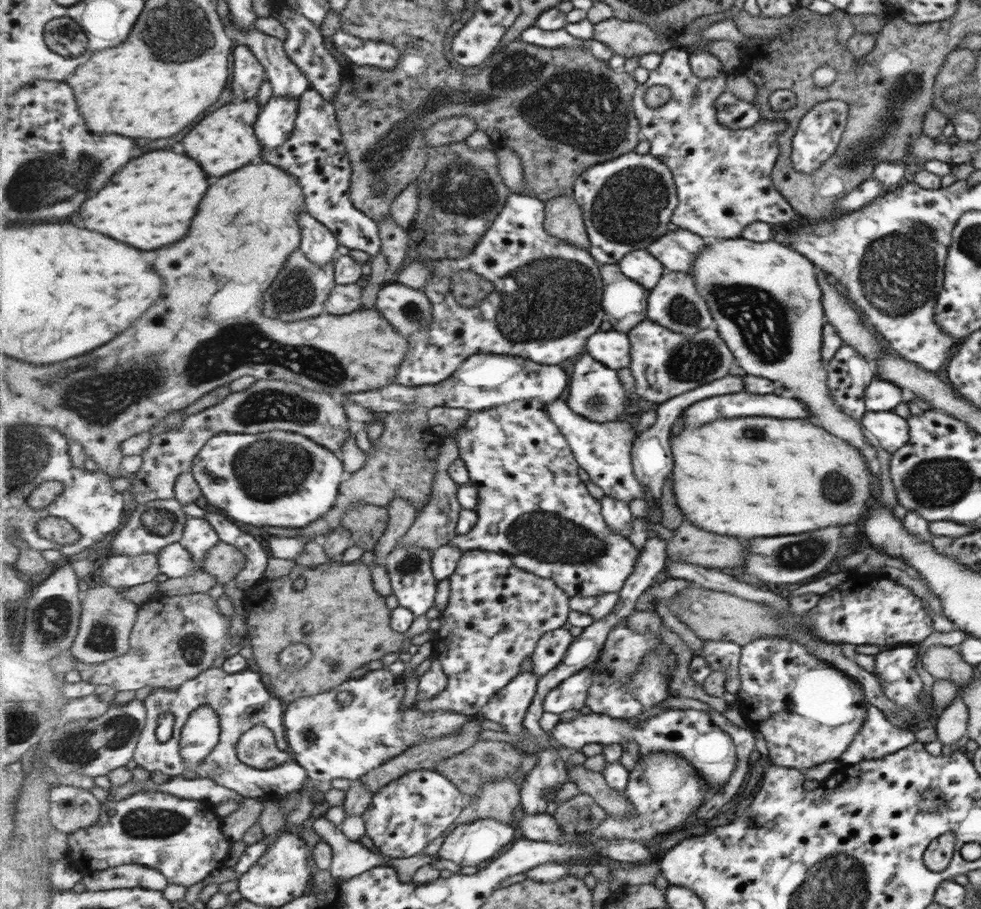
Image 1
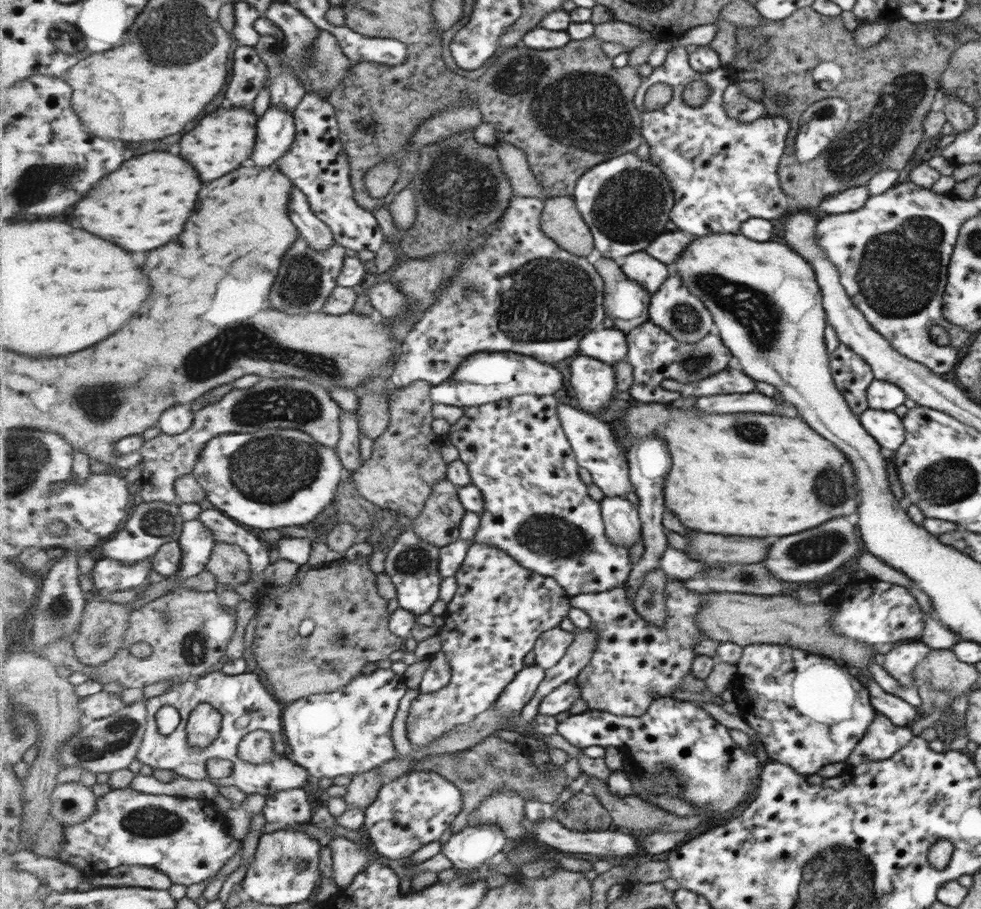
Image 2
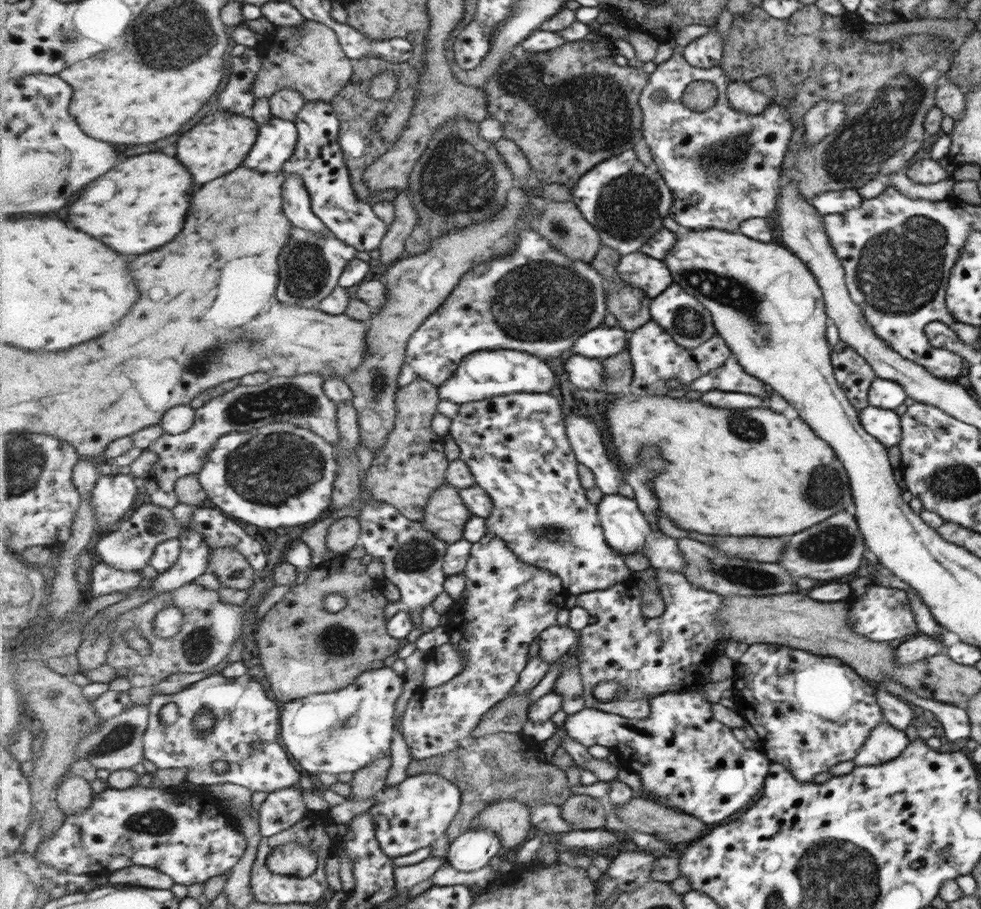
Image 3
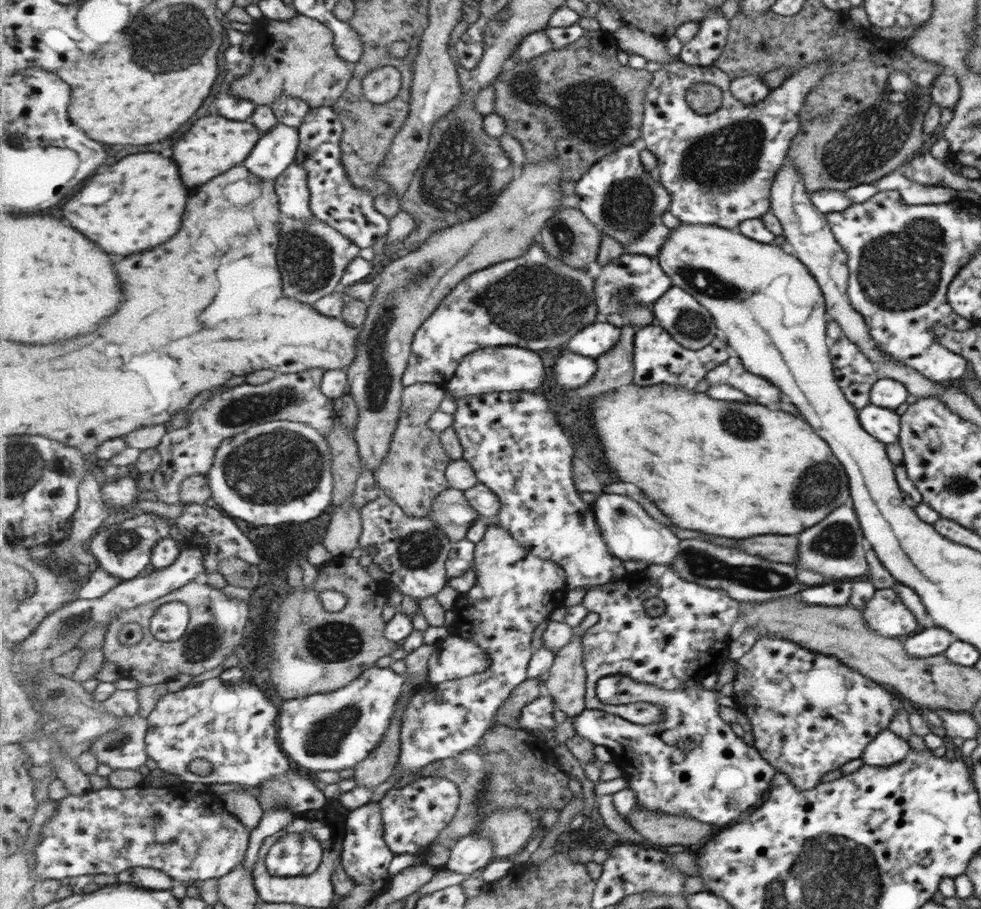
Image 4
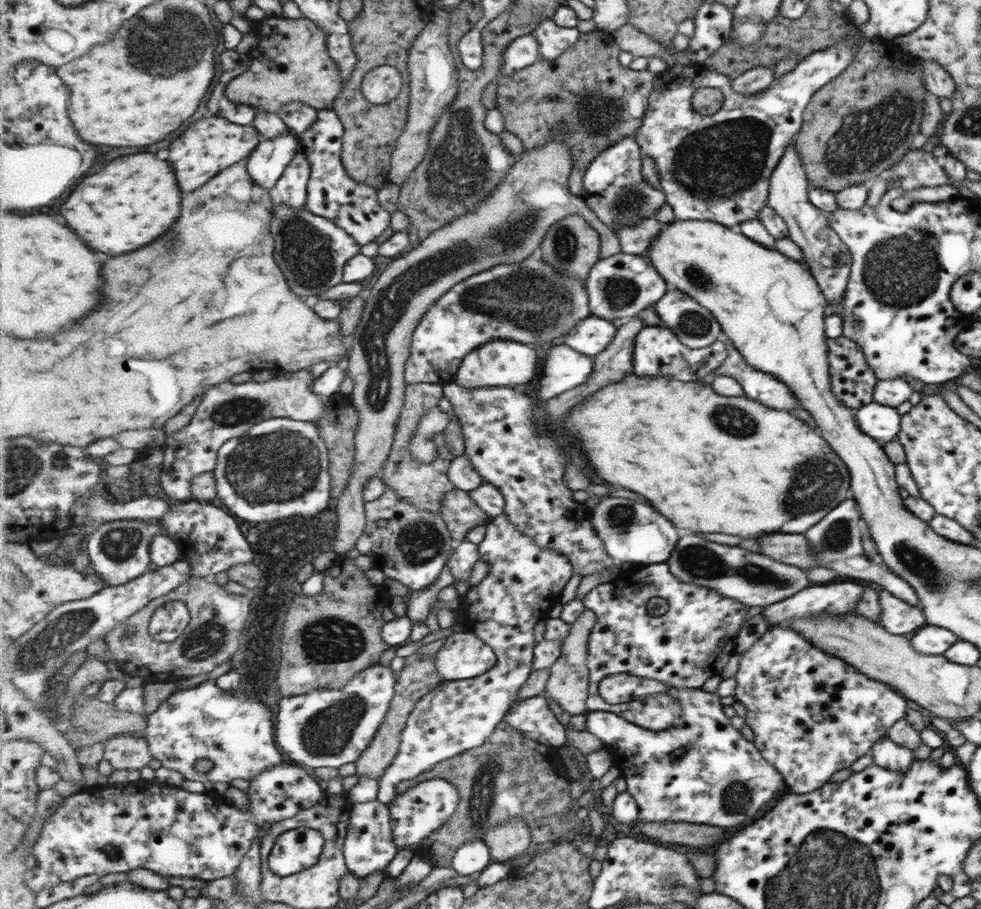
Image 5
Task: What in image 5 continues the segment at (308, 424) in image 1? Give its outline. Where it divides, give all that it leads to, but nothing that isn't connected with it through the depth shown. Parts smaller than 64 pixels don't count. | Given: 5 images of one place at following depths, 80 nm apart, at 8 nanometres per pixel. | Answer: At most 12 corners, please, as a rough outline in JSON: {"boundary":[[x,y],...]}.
{"boundary":[[333,366],[210,386],[169,436],[162,489],[190,498],[220,449],[273,418],[315,422],[312,384]]}

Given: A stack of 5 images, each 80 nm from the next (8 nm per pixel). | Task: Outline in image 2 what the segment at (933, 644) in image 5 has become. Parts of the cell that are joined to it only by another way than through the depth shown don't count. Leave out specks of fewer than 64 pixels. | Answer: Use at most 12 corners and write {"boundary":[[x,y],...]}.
{"boundary":[[919,639],[880,656],[881,668],[909,688],[909,672],[932,649]]}

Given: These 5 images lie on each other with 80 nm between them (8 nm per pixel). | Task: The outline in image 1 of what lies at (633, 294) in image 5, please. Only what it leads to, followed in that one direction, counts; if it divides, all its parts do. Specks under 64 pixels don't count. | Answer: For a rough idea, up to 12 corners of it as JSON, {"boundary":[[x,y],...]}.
{"boundary":[[648,249],[619,262],[629,281],[652,291],[666,272]]}

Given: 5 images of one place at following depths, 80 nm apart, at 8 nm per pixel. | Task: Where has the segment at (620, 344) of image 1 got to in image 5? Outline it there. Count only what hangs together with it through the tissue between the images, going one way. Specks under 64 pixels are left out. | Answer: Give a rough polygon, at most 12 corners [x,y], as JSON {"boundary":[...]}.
{"boundary":[[592,315],[563,343],[596,357],[613,342],[617,326]]}

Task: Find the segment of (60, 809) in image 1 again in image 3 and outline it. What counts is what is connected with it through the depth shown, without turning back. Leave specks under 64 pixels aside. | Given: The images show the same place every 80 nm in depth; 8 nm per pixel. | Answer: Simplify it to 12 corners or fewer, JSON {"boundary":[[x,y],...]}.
{"boundary":[[65,773],[54,800],[65,815],[85,812],[93,802],[92,783]]}

